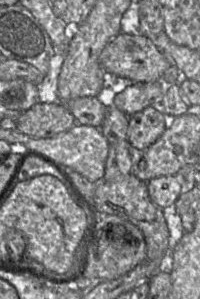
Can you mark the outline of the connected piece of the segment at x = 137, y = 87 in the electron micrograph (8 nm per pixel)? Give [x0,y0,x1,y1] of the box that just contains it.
[113,81,165,116]

